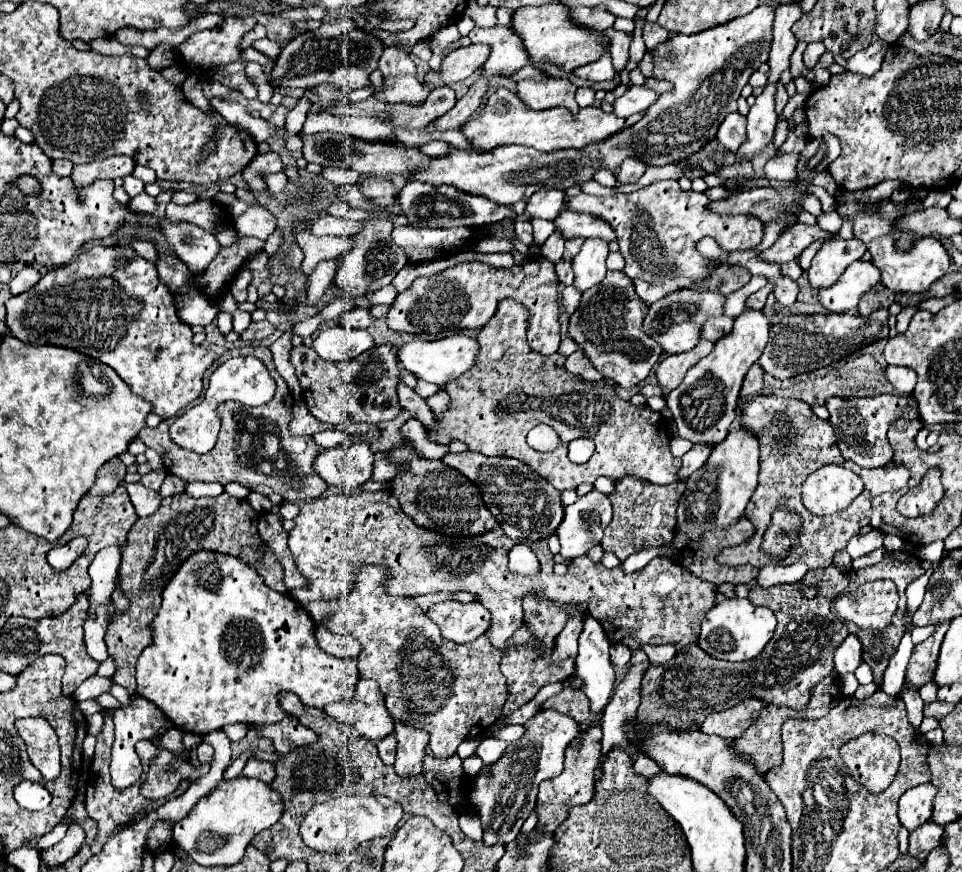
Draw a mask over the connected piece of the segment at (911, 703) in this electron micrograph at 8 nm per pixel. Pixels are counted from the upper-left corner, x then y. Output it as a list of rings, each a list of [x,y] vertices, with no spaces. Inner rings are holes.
[[[908,688],[908,690],[900,692],[900,698],[902,698],[904,704],[906,704],[906,712],[908,712],[910,724],[914,726],[916,732],[920,732],[920,722],[922,722],[922,718],[924,718],[924,714],[922,714],[924,702],[922,702],[922,698],[918,696],[918,690],[916,690],[916,688]]]

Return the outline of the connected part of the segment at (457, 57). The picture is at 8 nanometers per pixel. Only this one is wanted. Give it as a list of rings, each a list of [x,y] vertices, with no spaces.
[[[470,44],[452,50],[442,58],[440,70],[428,70],[422,84],[428,90],[434,90],[440,86],[450,86],[454,82],[460,82],[468,78],[476,68],[480,68],[488,60],[488,56],[490,56],[490,48],[484,44]]]

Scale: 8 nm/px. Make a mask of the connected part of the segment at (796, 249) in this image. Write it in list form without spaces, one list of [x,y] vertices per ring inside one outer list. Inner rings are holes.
[[[794,224],[768,250],[764,250],[760,254],[760,258],[764,262],[776,262],[776,264],[798,260],[800,252],[806,246],[810,246],[814,240],[820,240],[820,238],[826,238],[826,236],[830,236],[830,234],[824,232],[820,226]]]

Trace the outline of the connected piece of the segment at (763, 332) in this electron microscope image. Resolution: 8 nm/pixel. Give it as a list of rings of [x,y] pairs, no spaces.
[[[744,308],[740,316],[734,318],[734,328],[714,342],[714,350],[704,356],[696,366],[692,366],[678,388],[674,388],[668,396],[668,408],[678,426],[678,436],[690,442],[708,442],[718,444],[726,438],[730,424],[734,422],[738,392],[748,368],[760,358],[766,342],[768,342],[770,322],[762,310]]]

